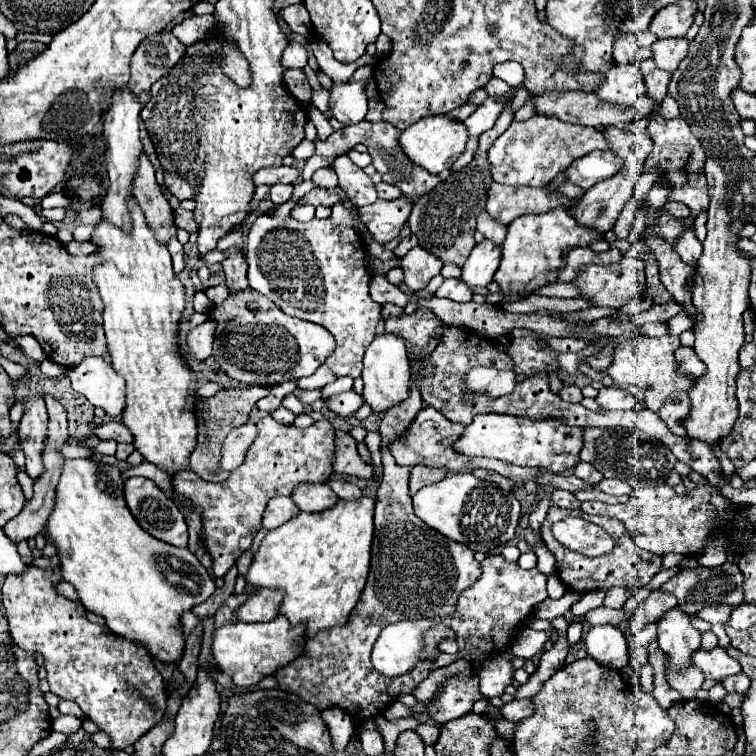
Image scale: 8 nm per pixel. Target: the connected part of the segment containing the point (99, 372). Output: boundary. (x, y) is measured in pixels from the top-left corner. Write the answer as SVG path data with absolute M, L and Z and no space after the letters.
M89 357L81 365L77 365L73 369L67 369L67 377L71 379L71 387L81 397L85 397L93 407L101 407L111 421L121 419L121 413L125 409L125 381L121 379L121 375L117 375L111 369L111 365L107 365L103 359Z

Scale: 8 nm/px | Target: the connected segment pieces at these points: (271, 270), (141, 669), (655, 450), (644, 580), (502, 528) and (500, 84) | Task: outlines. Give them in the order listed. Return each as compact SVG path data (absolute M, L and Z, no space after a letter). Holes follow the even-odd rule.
M261 215L247 237L249 285L269 297L285 315L311 319L333 333L337 347L325 363L337 377L361 377L363 355L381 319L381 305L369 295L371 273L363 249L365 243L355 229L333 227L329 219L295 223Z
M29 565L21 573L7 575L1 587L1 595L3 595L5 615L9 619L9 633L21 649L31 653L35 651L43 653L51 693L59 695L61 699L75 701L85 713L85 717L89 717L103 733L111 737L115 749L133 745L141 735L145 735L151 727L155 727L163 719L165 701L167 701L163 677L159 675L151 657L141 645L113 635L107 627L91 623L87 619L87 609L81 603L59 595L55 589L61 581L63 577L59 567L47 571Z
M587 427L583 431L581 461L595 465L605 477L627 481L633 489L657 487L667 483L667 477L677 463L677 459L673 459L673 453L661 441L623 427L609 427L609 429Z
M551 507L549 513L547 513L547 519L543 523L543 529L541 529L541 537L547 545L547 549L555 555L557 563L561 565L565 555L567 555L567 573L557 573L561 577L561 581L573 589L573 591L579 591L579 593L589 593L589 591L595 591L595 589L611 589L611 587L643 587L647 585L653 575L657 571L661 571L661 559L657 559L657 555L651 555L649 551L641 549L633 537L627 533L625 525L619 521L619 519L613 519L613 517L591 517L591 515L581 515L581 509L575 509L575 511L565 511L565 509L557 509L557 507ZM565 515L573 515L573 517L581 517L585 521L591 521L595 525L599 525L601 529L607 531L607 535L611 535L615 539L615 547L611 553L607 555L601 555L601 557L587 557L583 553L577 553L577 551L571 551L571 549L563 549L563 545L553 537L551 533L551 525L565 519Z
M453 473L443 481L427 485L413 495L413 507L419 519L441 535L467 545L473 553L489 553L515 537L519 521L519 501L511 491L491 481L481 481L471 473Z
M493 76L489 82L484 87L488 93L489 96L501 96L501 95L509 95L511 93L511 87L507 85L504 81L501 79Z

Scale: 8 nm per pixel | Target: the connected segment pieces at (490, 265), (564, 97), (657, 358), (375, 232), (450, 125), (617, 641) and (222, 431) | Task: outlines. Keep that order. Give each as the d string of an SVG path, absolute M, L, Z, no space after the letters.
M489 239L477 243L465 261L461 273L463 281L471 287L487 287L493 281L495 271L499 269L501 247Z
M549 91L541 97L535 97L535 105L537 105L537 113L541 113L541 115L553 115L553 117L557 117L561 121L567 121L567 123L591 125L591 127L597 127L597 129L601 129L603 125L609 125L609 123L625 129L631 121L651 117L659 109L659 103L649 95L641 95L631 107L621 109L619 105L603 103L597 97L597 93L585 93L585 91Z
M635 335L629 341L623 341L615 347L613 363L605 369L609 377L613 377L615 385L625 389L629 385L635 385L643 391L647 407L651 411L659 411L659 407L665 403L665 399L675 391L689 393L695 385L695 379L687 373L679 373L679 365L675 363L675 349L679 347L679 337L647 337L647 335Z
M407 197L393 201L377 199L373 205L361 207L357 213L359 219L365 223L365 227L371 231L371 235L385 245L395 237L399 237L403 225L411 215L411 207L413 203Z
M433 115L433 117L425 117L417 123L413 123L409 129L405 129L399 137L399 143L405 151L405 155L409 155L409 159L417 165L421 165L423 169L427 169L429 173L437 175L443 169L451 169L453 163L461 157L461 153L465 151L465 143L467 143L467 129L461 121L449 119L447 115Z
M595 625L585 635L587 653L603 667L623 669L629 665L629 645L623 631L615 625Z
M249 385L249 387L229 387L229 389L221 389L217 395L209 397L209 399L197 399L195 403L195 413L197 413L197 427L199 427L199 435L197 435L197 447L191 455L191 469L205 481L213 481L213 483L221 483L229 477L227 471L219 469L219 459L221 459L221 445L225 441L225 437L229 435L231 429L241 427L249 421L249 413L255 407L255 403L263 397L267 397L271 391L271 387L259 387L259 385Z

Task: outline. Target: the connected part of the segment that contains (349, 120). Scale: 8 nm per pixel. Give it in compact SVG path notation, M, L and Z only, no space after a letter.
M365 81L359 83L333 83L329 89L331 115L343 125L355 125L367 115Z

